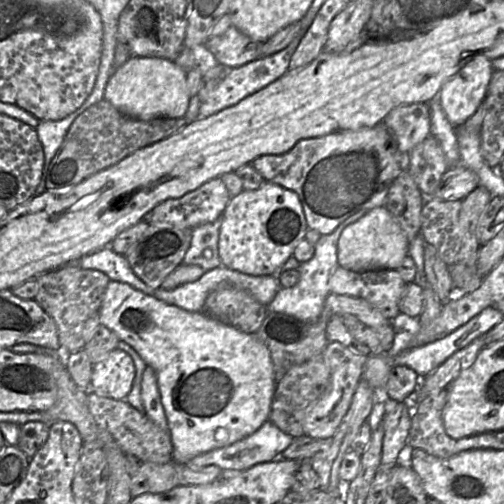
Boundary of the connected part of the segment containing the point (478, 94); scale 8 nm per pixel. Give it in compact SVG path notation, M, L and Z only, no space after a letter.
M476 56L443 83L438 99L453 127L464 124L477 111L486 96L493 70L488 58Z

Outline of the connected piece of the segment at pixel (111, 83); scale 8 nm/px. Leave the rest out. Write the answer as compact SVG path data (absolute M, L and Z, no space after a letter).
M131 56L112 72L105 87L104 99L123 114L138 120L146 121L161 117L182 118L188 110L190 101L186 70L173 60Z

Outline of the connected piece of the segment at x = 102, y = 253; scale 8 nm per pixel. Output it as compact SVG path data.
M110 246L94 251L75 263L83 269L94 269L105 273L110 280L127 283L144 294L153 296L155 289L147 286L132 271L126 257L117 254Z

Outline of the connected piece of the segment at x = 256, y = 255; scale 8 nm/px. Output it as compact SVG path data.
M266 181L256 190L243 189L231 197L220 218L218 255L221 266L251 276L274 275L292 256L308 230L298 195Z

